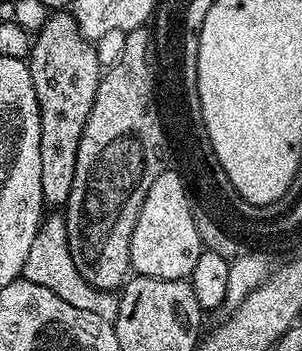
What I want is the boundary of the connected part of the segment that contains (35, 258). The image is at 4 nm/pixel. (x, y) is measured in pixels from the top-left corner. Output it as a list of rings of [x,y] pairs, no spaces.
[[[48,215],[41,220],[38,235],[34,235],[34,243],[30,247],[30,255],[26,255],[22,277],[25,281],[38,283],[42,287],[54,291],[54,295],[58,295],[58,299],[66,299],[66,303],[70,303],[70,307],[78,307],[78,311],[94,311],[94,315],[98,315],[102,319],[110,322],[116,320],[120,306],[119,296],[107,289],[96,289],[90,283],[86,283],[86,279],[82,279],[82,275],[78,273],[78,267],[74,267],[74,259],[70,255],[70,243],[68,242],[68,232],[63,216],[51,217]]]

